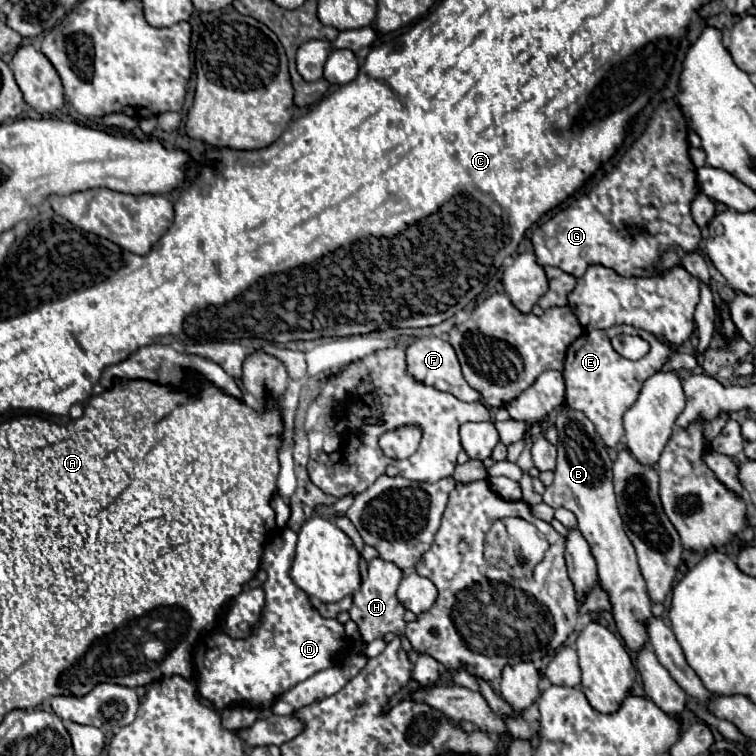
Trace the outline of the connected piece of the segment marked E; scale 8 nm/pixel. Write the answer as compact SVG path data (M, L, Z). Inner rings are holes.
M611 326L607 330L591 330L583 332L569 348L567 348L567 358L565 358L565 386L567 386L567 396L565 402L573 410L581 410L597 428L597 434L603 438L607 446L619 444L623 436L623 414L631 402L635 402L635 394L639 392L639 386L643 384L643 378L649 378L655 374L655 370L661 370L661 366L671 358L675 352L673 346L657 340L651 332L633 328L633 326ZM617 334L637 334L643 340L651 344L651 350L645 358L641 360L625 360L619 356L609 338Z

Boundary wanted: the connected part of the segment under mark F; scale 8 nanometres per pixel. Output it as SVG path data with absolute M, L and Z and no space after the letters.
M415 338L407 350L405 350L405 356L407 356L407 372L417 380L417 382L423 382L435 390L441 390L441 392L449 392L453 394L455 398L463 400L463 402L477 402L481 400L481 394L477 390L473 390L467 380L463 378L461 374L461 366L459 366L459 360L455 356L455 350L449 342L441 340L441 338Z

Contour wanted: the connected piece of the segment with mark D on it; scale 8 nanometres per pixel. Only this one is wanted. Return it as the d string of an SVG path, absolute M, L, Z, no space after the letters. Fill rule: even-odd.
M291 528L273 532L265 542L261 554L261 568L267 572L263 584L265 608L251 634L241 640L213 630L201 636L195 646L193 662L197 690L215 704L217 712L227 706L271 708L277 696L291 690L297 682L307 680L309 674L333 666L345 650L343 646L351 646L343 624L323 618L311 606L307 594L291 580L289 572L295 556L295 542L297 534Z

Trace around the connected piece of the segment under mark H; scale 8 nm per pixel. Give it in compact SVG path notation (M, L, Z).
M373 558L369 562L369 576L361 584L361 588L353 594L353 606L349 610L351 620L357 622L359 632L365 642L373 642L375 638L383 638L387 632L395 632L397 636L405 634L405 620L403 620L405 608L395 596L401 578L403 578L403 572L393 562L387 562L381 558Z

